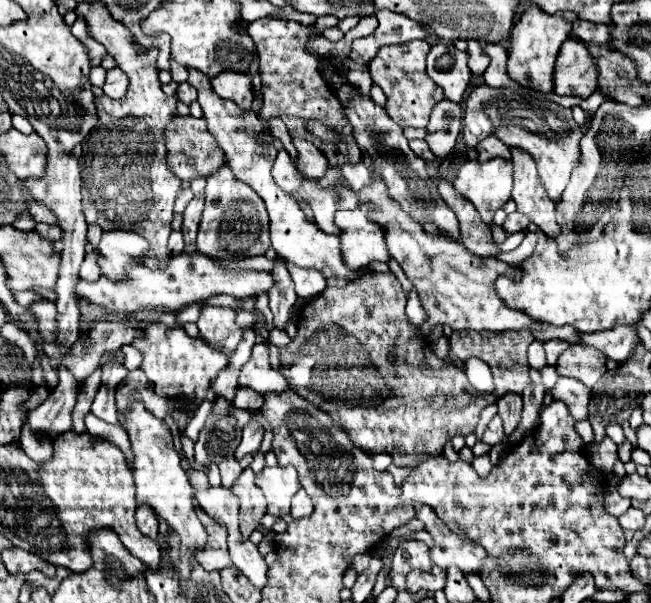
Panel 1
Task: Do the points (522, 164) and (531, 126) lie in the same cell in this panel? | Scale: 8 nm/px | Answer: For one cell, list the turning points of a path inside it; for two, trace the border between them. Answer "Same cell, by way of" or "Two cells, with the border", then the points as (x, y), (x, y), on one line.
Two cells, with the border (510, 147), (517, 147), (522, 151), (527, 151), (528, 155), (535, 159), (540, 183), (543, 183), (549, 198), (556, 203)

